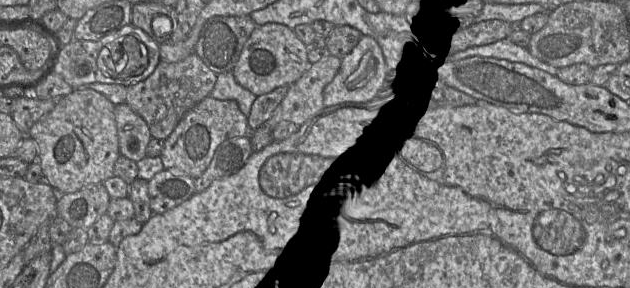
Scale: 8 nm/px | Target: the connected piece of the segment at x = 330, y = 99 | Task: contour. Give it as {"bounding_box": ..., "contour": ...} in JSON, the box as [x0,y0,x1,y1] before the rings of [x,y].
{"bounding_box":[324,35,388,107],"contour":[[[363,35],[354,49],[342,58],[341,67],[334,79],[324,88],[325,107],[347,102],[368,102],[377,99],[388,76],[384,53],[377,41]]]}

